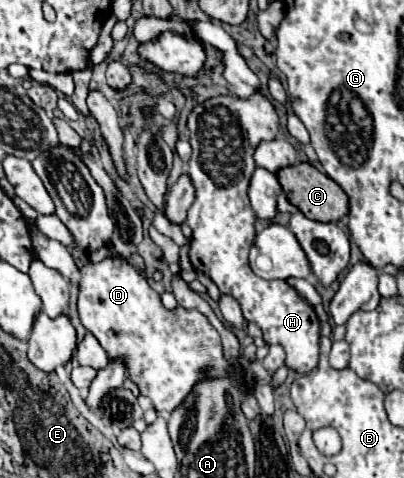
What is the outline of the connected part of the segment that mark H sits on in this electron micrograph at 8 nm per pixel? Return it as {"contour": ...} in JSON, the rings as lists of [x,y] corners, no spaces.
{"contour":[[[257,92],[255,96],[247,100],[239,100],[237,96],[217,96],[209,98],[203,104],[197,104],[187,120],[189,128],[189,144],[193,148],[189,162],[185,164],[185,174],[191,178],[191,184],[195,188],[195,202],[189,208],[187,224],[193,230],[191,246],[189,246],[189,260],[195,270],[201,270],[205,276],[209,276],[221,294],[233,296],[247,322],[255,322],[263,330],[263,340],[267,344],[279,344],[283,346],[287,358],[285,366],[289,370],[295,370],[297,374],[307,374],[317,366],[319,360],[319,318],[313,310],[313,306],[303,300],[295,288],[291,288],[285,280],[263,280],[253,274],[249,268],[249,250],[255,242],[255,212],[249,204],[247,188],[249,180],[253,176],[255,160],[253,152],[263,140],[275,140],[279,134],[279,118],[273,108],[273,104]]]}

